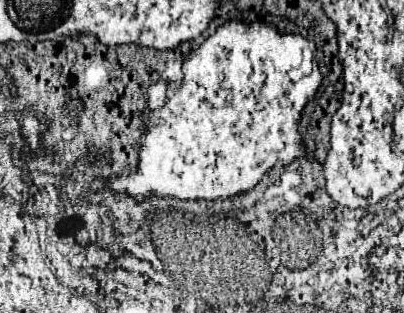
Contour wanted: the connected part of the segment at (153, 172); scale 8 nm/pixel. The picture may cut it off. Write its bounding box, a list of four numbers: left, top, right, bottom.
[88,19,322,203]

